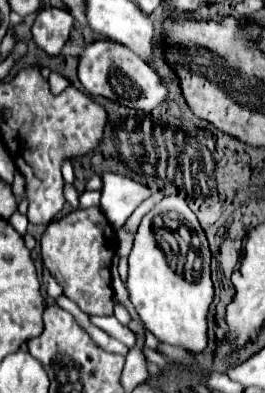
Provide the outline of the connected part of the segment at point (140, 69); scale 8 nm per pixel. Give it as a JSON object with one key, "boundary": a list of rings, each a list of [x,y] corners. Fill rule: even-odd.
{"boundary":[[[109,38],[97,40],[81,52],[77,72],[79,72],[79,80],[81,80],[83,88],[89,94],[109,98],[127,108],[149,112],[149,110],[157,108],[159,104],[163,104],[169,96],[165,82],[157,76],[157,72],[147,62],[143,62],[137,54],[127,50],[123,44],[113,42]]]}

